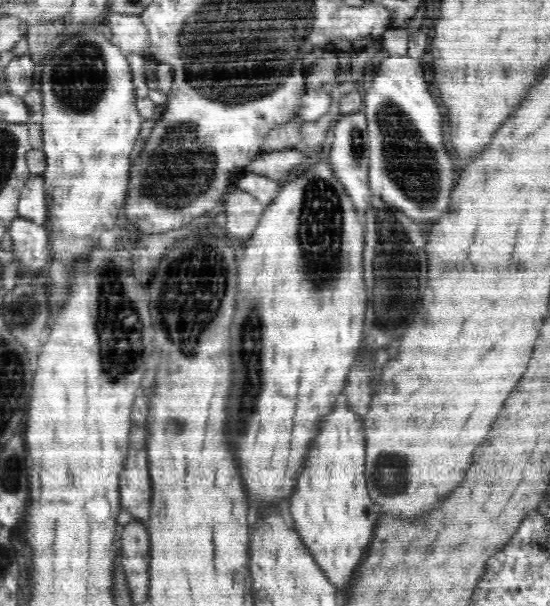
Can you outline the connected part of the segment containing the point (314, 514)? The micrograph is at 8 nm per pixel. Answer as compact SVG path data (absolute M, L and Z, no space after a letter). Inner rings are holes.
M337 402L333 414L321 422L321 434L313 438L313 450L309 450L309 466L300 472L297 488L293 489L288 502L288 517L294 530L299 533L313 560L321 567L325 577L337 588L347 588L351 578L355 581L355 572L363 556L367 556L375 526L379 519L379 507L367 494L365 486L365 434L359 414L347 406L347 402Z

